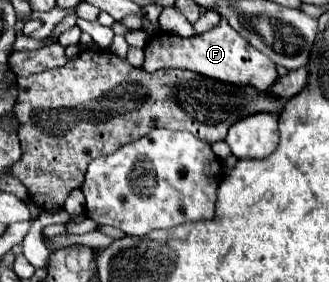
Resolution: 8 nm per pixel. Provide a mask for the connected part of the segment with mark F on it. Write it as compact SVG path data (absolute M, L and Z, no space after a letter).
M220 19L220 23L210 29L208 33L194 35L194 37L178 37L172 33L158 33L148 41L144 47L146 59L144 59L144 69L146 71L158 71L158 69L190 69L220 81L228 81L234 85L254 85L260 91L270 89L278 81L278 71L276 65L258 49L254 49L236 29L230 27L228 19Z

